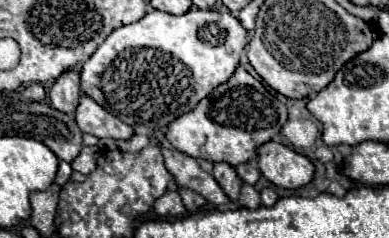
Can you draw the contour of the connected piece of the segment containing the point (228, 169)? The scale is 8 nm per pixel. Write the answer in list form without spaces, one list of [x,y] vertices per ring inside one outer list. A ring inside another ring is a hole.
[[[216,162],[212,176],[218,180],[218,184],[222,186],[222,190],[224,190],[232,200],[238,198],[240,188],[242,188],[242,178],[240,178],[238,172],[234,170],[234,166],[230,166],[230,164],[226,164],[226,162]]]

